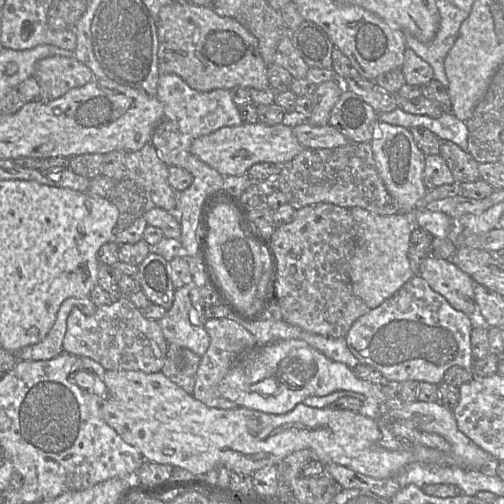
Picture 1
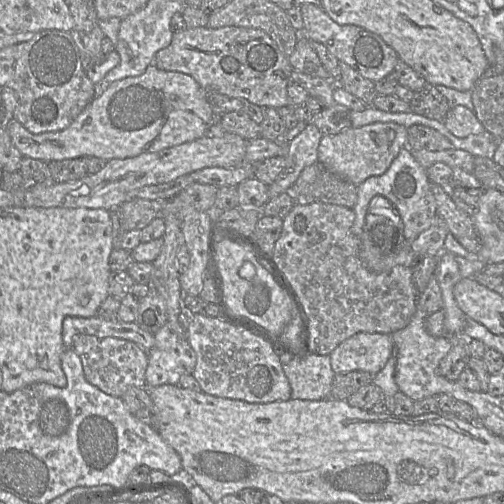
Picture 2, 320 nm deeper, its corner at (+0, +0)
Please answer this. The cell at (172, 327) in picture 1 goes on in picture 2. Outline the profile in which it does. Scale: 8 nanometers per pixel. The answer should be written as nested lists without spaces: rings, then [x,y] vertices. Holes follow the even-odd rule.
[[[167,321],[154,334],[155,344],[148,352],[145,373],[148,389],[169,384],[178,385],[184,375],[193,374],[196,353],[187,339],[187,332],[179,321]]]

